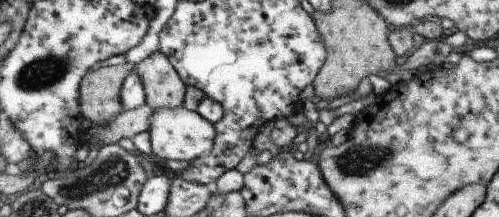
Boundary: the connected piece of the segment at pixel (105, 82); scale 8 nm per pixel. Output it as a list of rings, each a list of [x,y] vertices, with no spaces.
[[[123,62],[90,71],[81,82],[81,114],[95,126],[109,126],[124,111],[121,90],[135,66]]]

